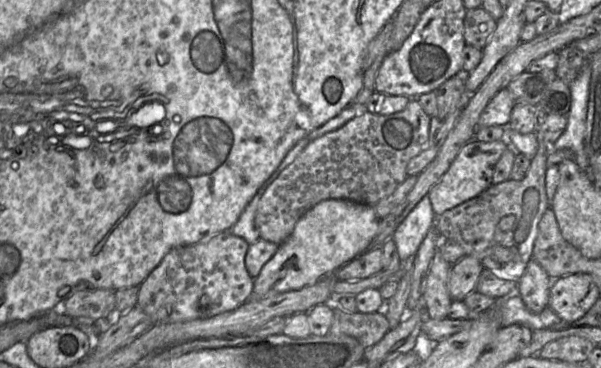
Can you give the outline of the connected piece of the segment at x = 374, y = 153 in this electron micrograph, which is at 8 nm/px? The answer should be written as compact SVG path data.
M411 99L402 111L390 115L367 111L342 127L312 140L262 195L255 214L255 226L260 238L281 245L291 235L302 215L323 200L344 199L374 205L392 194L408 177L406 167L409 161L425 148L429 139L430 121L431 117L417 99Z

